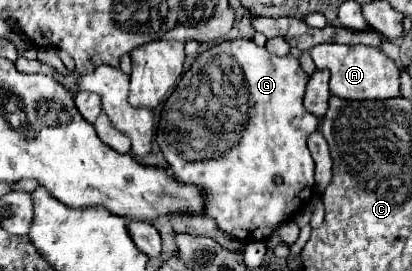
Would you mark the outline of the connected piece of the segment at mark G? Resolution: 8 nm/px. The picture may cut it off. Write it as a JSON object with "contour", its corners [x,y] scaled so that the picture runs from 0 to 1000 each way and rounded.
{"contour":[[[546,148],[546,155],[517,170],[517,177],[488,192],[478,207],[468,244],[439,280],[430,325],[415,339],[415,354],[405,362],[405,376],[391,399],[391,443],[386,443],[386,465],[381,465],[376,517],[381,517],[386,546],[391,546],[391,561],[400,568],[400,590],[410,605],[410,620],[420,627],[430,664],[444,664],[449,679],[473,679],[473,686],[493,694],[498,760],[502,760],[498,797],[512,797],[546,863],[570,871],[575,886],[614,893],[614,886],[653,878],[706,790],[740,768],[750,753],[750,738],[755,738],[760,679],[765,679],[760,672],[765,605],[760,605],[760,583],[755,583],[750,546],[745,546],[745,502],[774,472],[774,435],[755,428],[755,413],[745,413],[740,391],[735,391],[745,295],[750,295],[750,280],[731,251],[726,221],[711,214],[711,207],[692,207],[692,214],[663,207],[648,177],[624,170],[614,148]]]}

